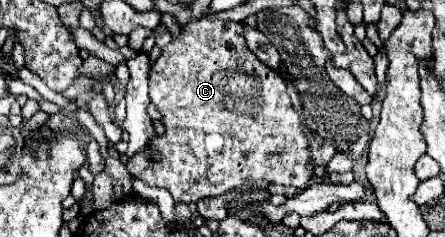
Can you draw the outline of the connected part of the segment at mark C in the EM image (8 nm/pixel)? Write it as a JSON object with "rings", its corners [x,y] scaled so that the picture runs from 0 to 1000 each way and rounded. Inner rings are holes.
{"rings":[[[452,76],[452,84],[434,84],[425,93],[420,110],[407,118],[407,152],[398,169],[389,169],[384,186],[375,186],[366,203],[366,228],[348,253],[348,270],[339,278],[339,338],[335,338],[335,405],[339,405],[339,430],[353,439],[357,473],[366,481],[366,532],[371,532],[371,565],[366,574],[344,574],[335,591],[335,624],[330,633],[317,633],[308,650],[299,650],[290,675],[285,675],[285,726],[308,751],[308,759],[321,759],[330,785],[353,785],[353,793],[371,793],[384,810],[384,827],[393,835],[393,852],[416,852],[416,861],[429,861],[429,852],[447,852],[452,835],[470,835],[470,827],[497,827],[506,819],[510,802],[519,793],[537,793],[542,768],[560,768],[564,785],[578,785],[578,793],[600,793],[609,768],[618,776],[654,776],[663,793],[685,793],[699,734],[703,734],[703,700],[699,700],[699,675],[694,675],[694,641],[690,641],[690,582],[685,565],[676,557],[676,515],[672,515],[672,489],[667,473],[658,464],[654,447],[654,422],[649,422],[649,397],[640,380],[640,338],[622,312],[622,295],[613,295],[609,278],[591,270],[555,194],[551,194],[551,135],[546,135],[546,101],[542,93],[506,93],[506,84],[488,84],[488,76]],[[339,641],[357,650],[357,675],[344,675]]]}

